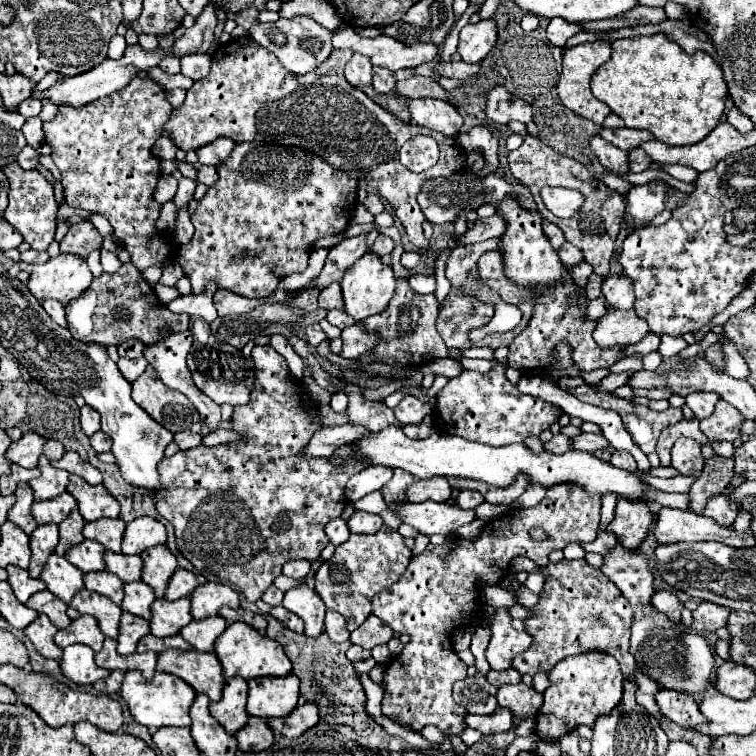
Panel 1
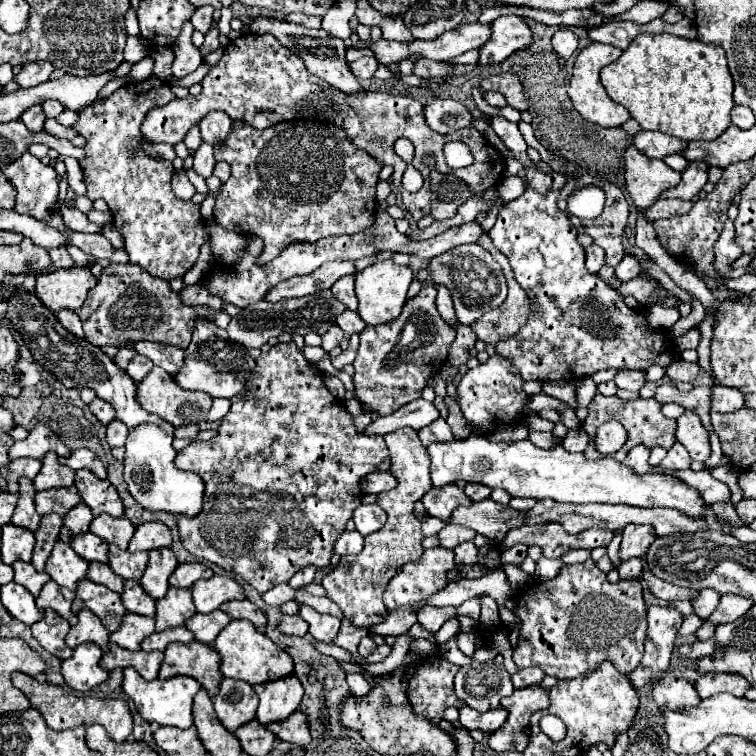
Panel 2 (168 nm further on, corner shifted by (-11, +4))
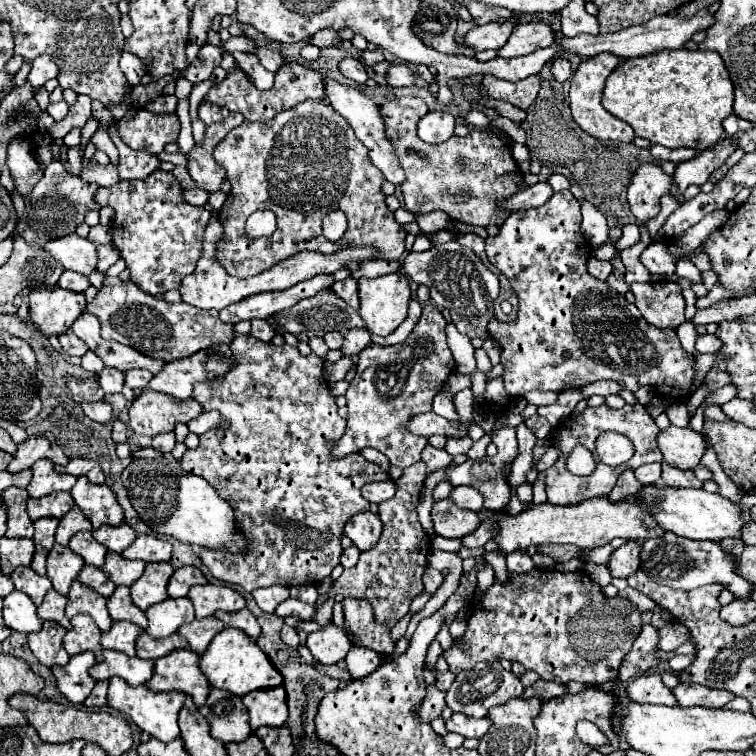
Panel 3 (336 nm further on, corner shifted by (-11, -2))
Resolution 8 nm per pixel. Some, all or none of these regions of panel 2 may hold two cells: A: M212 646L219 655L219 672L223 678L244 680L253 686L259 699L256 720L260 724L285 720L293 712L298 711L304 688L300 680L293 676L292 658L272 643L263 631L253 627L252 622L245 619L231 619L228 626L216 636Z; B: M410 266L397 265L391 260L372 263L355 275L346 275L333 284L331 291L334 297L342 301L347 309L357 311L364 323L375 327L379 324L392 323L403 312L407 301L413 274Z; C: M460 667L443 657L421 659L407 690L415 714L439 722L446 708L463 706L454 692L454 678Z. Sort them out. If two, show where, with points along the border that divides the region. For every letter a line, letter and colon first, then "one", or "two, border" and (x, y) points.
A: two, border (292, 675), (289, 674), (263, 683), (257, 683), (253, 687)
B: two, border (355, 275), (354, 292), (357, 299), (357, 310)
C: one

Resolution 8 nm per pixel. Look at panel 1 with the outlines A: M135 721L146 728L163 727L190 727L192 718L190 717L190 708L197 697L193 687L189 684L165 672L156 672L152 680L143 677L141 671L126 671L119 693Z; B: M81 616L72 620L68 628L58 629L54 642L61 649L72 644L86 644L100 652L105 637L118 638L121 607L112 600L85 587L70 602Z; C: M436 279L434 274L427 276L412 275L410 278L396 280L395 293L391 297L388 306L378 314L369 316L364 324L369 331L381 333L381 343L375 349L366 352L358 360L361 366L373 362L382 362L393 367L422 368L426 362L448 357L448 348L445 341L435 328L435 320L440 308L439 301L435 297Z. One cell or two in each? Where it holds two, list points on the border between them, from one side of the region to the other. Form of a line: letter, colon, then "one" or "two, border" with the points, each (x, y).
A: one
B: two, border (81, 615), (85, 613), (92, 615), (98, 623), (100, 630), (106, 636)
C: two, border (410, 278), (409, 286), (414, 291), (422, 294), (433, 293)

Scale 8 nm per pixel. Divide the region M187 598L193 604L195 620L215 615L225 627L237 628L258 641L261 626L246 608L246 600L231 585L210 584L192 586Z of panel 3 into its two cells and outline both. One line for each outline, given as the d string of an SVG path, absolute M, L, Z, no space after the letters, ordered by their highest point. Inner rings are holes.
M210 584L192 586L187 598L193 604L195 620L203 620L215 612L236 613L246 606L246 600L231 585Z
M245 607L236 613L219 611L215 612L215 616L224 622L225 627L240 629L248 634L252 640L258 641L261 634L261 626L248 608Z

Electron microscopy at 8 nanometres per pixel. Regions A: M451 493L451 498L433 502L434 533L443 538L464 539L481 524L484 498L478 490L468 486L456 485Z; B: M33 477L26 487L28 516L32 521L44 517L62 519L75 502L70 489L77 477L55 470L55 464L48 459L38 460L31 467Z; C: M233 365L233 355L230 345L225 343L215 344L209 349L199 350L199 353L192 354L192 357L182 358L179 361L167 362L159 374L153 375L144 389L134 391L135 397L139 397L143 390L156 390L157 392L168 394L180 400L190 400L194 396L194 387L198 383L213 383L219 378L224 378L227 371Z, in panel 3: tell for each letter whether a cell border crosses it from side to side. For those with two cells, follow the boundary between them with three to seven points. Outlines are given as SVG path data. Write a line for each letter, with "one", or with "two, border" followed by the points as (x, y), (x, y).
A: two, border (450, 499), (458, 506), (476, 511), (481, 516)
B: two, border (68, 491), (59, 490), (39, 497), (29, 497)
C: one

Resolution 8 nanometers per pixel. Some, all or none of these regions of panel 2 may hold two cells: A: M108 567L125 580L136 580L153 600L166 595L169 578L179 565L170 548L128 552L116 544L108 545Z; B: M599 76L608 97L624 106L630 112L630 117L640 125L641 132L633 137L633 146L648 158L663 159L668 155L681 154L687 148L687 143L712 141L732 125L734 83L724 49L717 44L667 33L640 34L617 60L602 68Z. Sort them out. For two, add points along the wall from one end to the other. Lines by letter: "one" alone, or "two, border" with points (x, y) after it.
A: two, border (148, 551), (145, 570), (139, 581)
B: two, border (641, 131), (657, 130), (679, 139), (684, 139), (687, 142)

